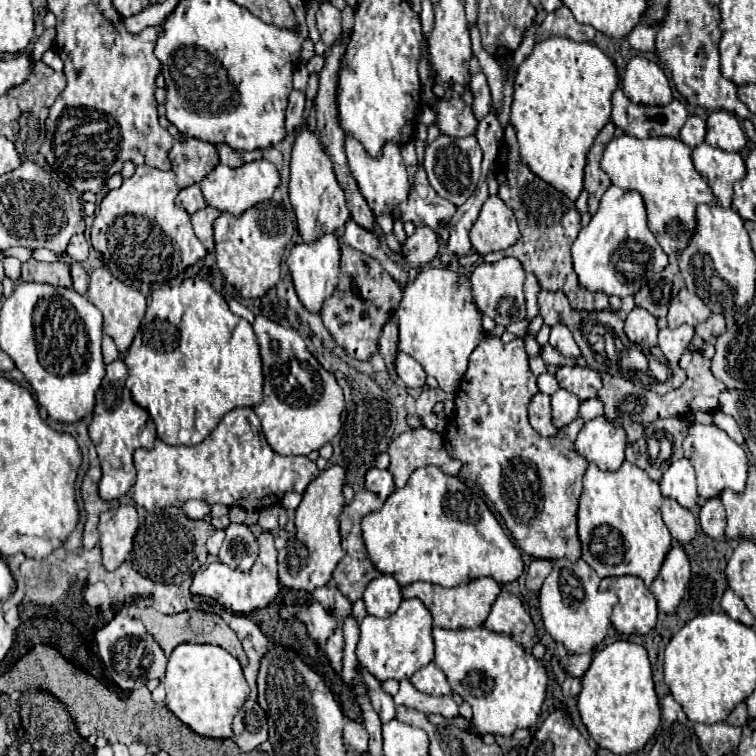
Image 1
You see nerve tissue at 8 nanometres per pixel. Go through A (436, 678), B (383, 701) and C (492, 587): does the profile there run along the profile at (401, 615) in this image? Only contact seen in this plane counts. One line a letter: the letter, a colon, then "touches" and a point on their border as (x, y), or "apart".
A: touches (419, 668)
B: touches (370, 674)
C: touches (424, 605)

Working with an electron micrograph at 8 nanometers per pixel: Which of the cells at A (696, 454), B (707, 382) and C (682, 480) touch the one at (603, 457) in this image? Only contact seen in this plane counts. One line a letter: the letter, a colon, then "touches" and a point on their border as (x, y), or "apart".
A: apart
B: touches (617, 426)
C: apart

